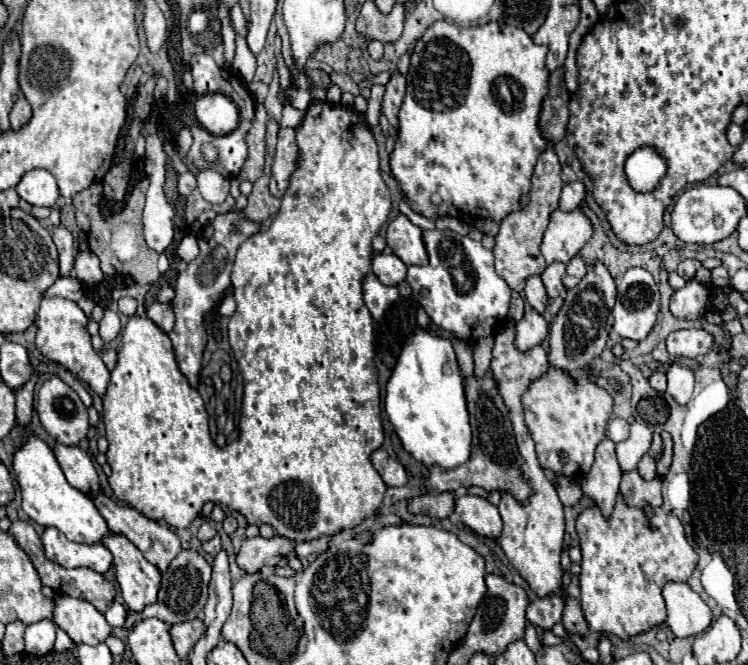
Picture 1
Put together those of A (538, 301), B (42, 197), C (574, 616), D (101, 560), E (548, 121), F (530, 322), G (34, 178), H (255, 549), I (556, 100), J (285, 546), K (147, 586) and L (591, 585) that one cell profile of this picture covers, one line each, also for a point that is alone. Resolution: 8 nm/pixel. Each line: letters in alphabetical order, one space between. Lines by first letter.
A
B G
C
D
E I
F
H J
K
L

